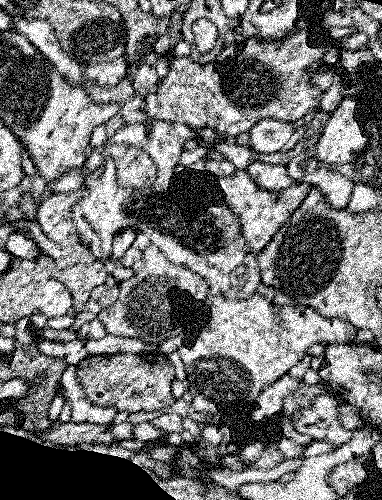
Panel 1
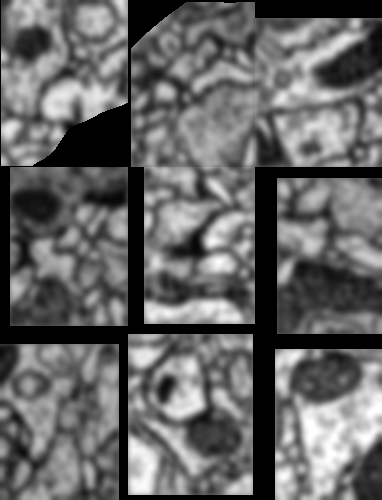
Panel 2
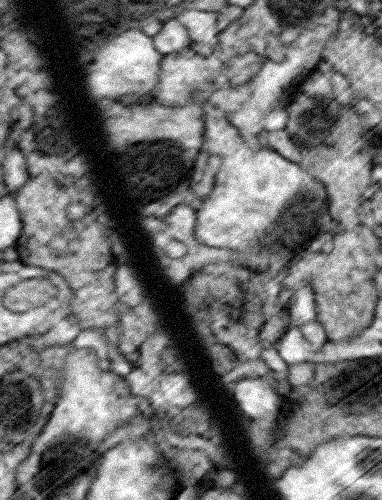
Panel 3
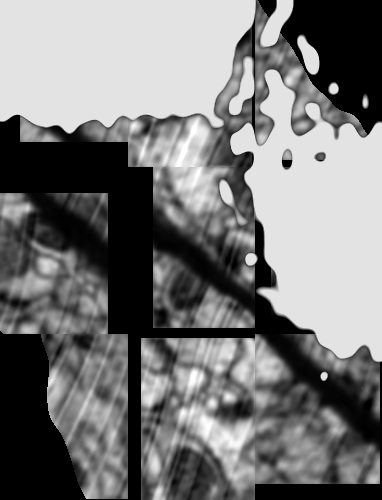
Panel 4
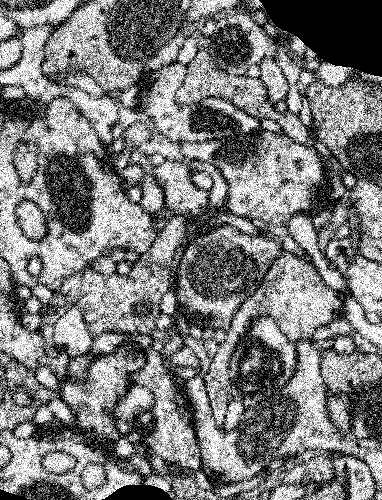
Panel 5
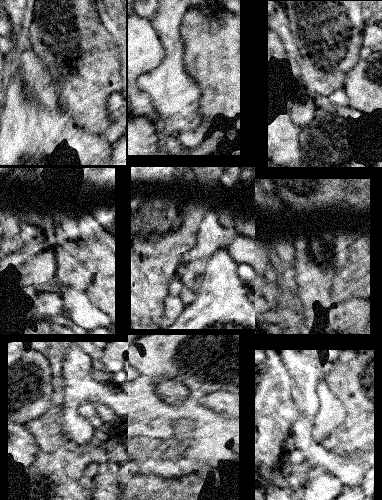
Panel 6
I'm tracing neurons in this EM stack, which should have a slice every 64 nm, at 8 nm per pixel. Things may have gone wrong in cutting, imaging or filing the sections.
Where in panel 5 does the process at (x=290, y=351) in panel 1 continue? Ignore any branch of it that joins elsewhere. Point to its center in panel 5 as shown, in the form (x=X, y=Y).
(x=273, y=174)

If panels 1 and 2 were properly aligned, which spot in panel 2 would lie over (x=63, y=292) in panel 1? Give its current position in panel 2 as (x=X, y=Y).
(x=122, y=238)

